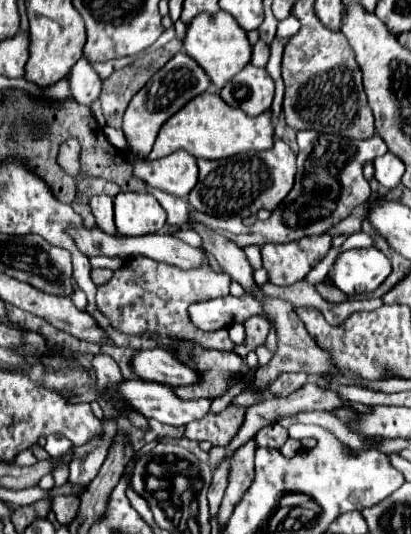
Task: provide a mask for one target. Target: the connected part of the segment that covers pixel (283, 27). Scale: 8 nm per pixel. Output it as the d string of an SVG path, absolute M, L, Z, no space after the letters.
M287 17L287 19L279 21L275 37L293 37L297 31L299 31L299 21L295 17Z

